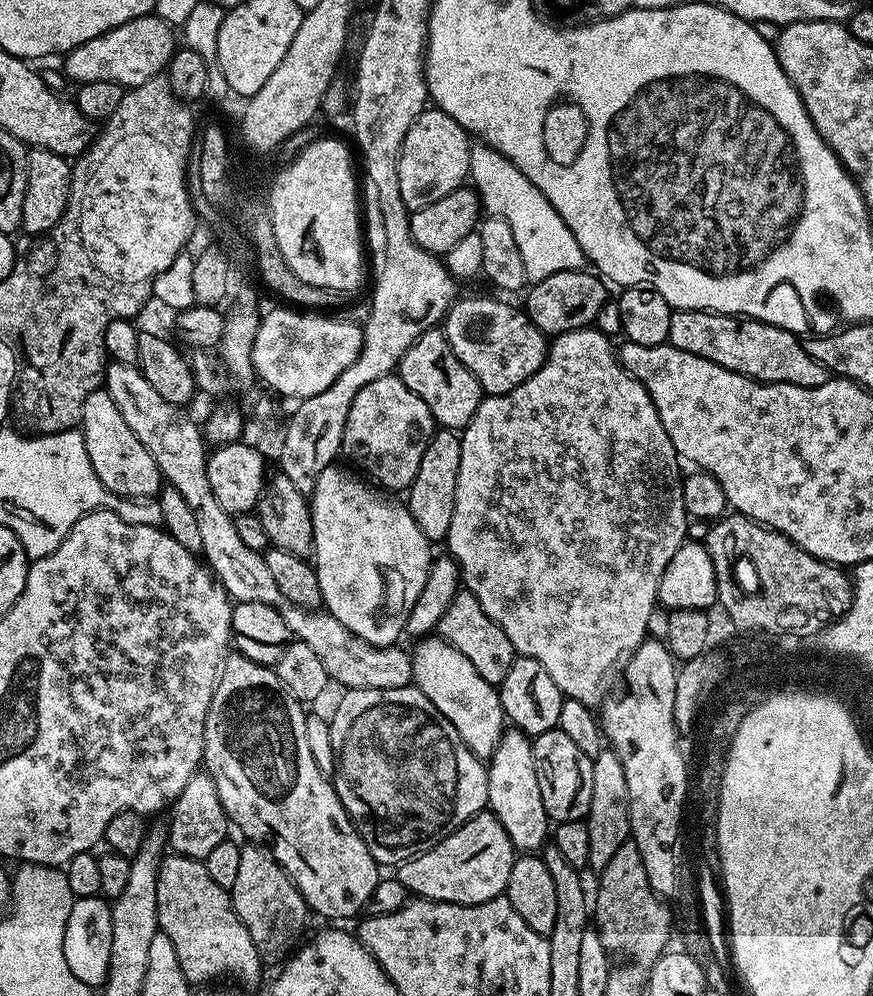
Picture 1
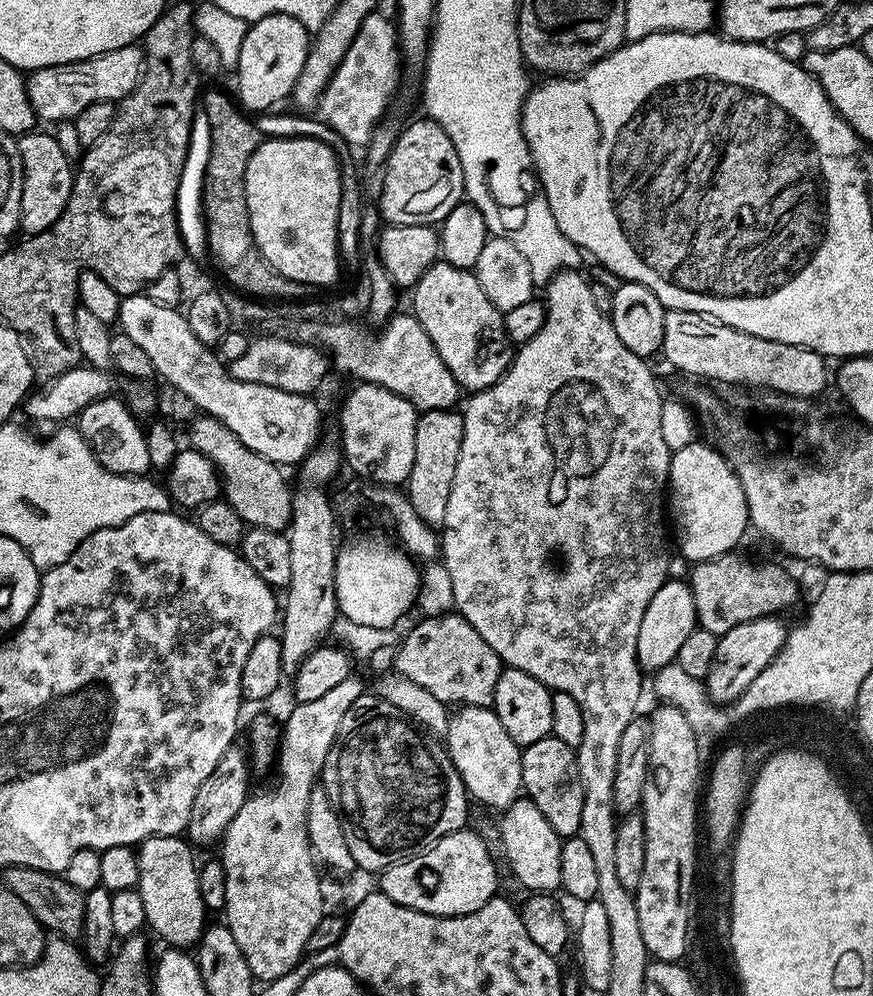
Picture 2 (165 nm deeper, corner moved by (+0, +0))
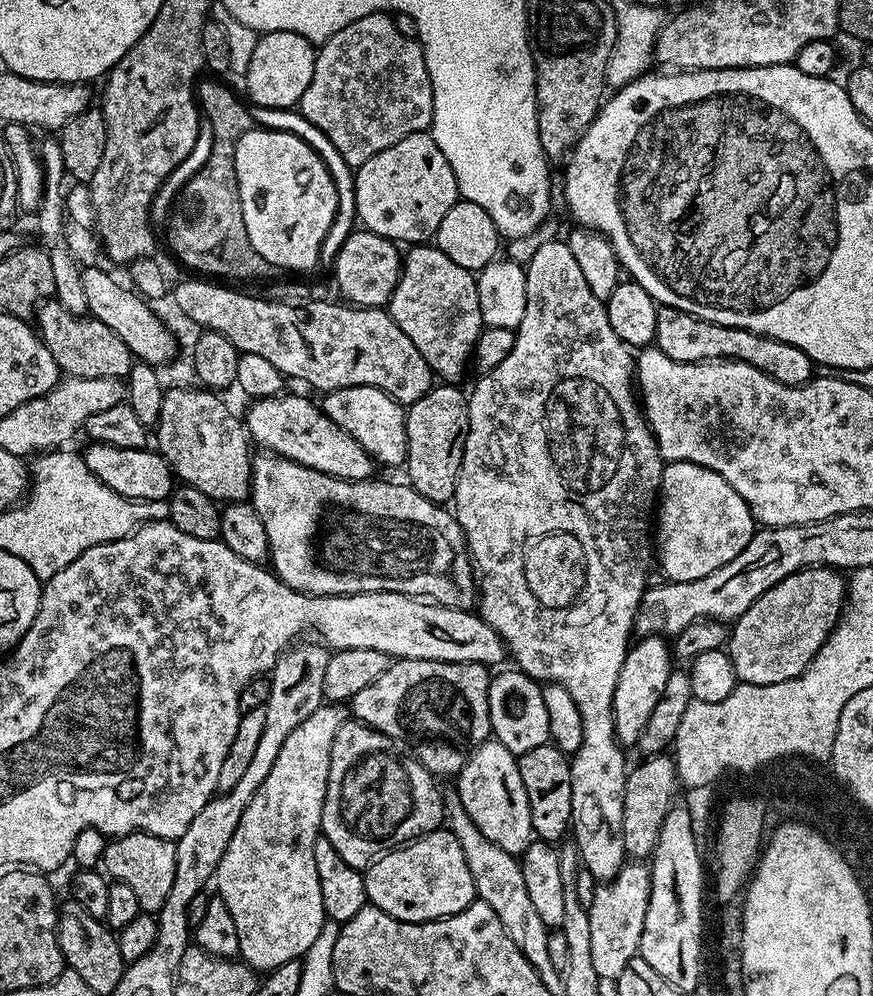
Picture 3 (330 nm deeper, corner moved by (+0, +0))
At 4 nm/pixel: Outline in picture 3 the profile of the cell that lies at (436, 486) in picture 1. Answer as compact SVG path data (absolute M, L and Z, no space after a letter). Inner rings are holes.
M444 382L439 386L433 386L426 395L418 398L418 402L407 405L408 477L406 480L415 492L422 494L422 498L444 506L455 497L469 426L468 396L455 383Z

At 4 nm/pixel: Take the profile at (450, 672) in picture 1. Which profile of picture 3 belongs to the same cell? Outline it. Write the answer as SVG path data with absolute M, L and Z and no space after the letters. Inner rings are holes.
M489 738L473 748L454 783L466 814L474 818L474 826L478 826L494 846L519 857L534 843L530 802L526 798L526 786L522 786L522 774L518 774L517 753L506 750L499 740Z

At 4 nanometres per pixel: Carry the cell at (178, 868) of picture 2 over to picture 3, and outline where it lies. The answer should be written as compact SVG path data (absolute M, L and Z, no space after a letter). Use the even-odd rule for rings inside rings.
M131 832L119 838L109 839L102 868L115 882L126 882L134 894L138 894L141 913L155 914L166 902L170 885L174 883L174 858L176 846L171 840L151 836L148 832Z

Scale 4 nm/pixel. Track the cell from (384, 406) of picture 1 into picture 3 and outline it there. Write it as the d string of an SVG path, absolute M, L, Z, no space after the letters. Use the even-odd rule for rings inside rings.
M350 386L327 393L322 400L322 411L326 413L350 438L358 441L358 446L370 454L377 465L385 464L396 468L408 459L408 439L406 438L406 408L392 396L386 395L374 386Z

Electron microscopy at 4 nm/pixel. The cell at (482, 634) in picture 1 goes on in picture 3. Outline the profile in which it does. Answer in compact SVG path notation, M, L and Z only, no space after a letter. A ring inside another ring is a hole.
M393 659L376 682L370 682L366 690L354 694L350 702L350 712L362 724L370 725L393 742L405 740L422 767L433 777L455 777L467 762L473 748L483 744L492 736L490 706L488 705L488 681L490 672L482 664L462 662L438 662L437 660Z

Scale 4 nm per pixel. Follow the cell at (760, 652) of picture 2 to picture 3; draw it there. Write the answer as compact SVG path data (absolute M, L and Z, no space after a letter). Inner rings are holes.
M804 568L800 572L782 578L766 594L762 594L741 616L736 617L726 641L726 651L732 660L737 681L741 684L766 686L774 682L786 682L798 678L810 666L814 654L818 654L826 638L836 628L846 603L846 580L837 569Z

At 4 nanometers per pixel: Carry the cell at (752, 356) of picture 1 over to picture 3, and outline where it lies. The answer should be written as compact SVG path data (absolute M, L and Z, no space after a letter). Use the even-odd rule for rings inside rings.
M657 307L655 347L670 358L687 364L698 364L709 360L740 360L765 372L770 378L786 386L806 384L814 376L814 365L809 356L790 342L775 340L745 328L731 328L712 324L677 308Z

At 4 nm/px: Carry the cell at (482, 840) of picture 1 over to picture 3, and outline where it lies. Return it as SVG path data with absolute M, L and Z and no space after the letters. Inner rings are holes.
M451 830L427 832L417 840L376 857L364 872L364 885L368 903L394 918L415 924L421 924L427 920L441 920L443 916L458 914L477 899L474 878L470 878L470 866L466 866L462 846L458 846L458 838L454 838Z

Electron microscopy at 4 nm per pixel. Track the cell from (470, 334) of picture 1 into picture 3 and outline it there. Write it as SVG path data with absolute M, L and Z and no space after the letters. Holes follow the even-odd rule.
M425 242L419 246L407 249L400 269L400 281L394 290L386 310L398 322L398 330L418 346L418 354L426 358L432 367L433 373L444 382L460 382L464 371L470 368L472 351L480 337L480 331L486 327L482 318L482 310L478 306L478 290L476 289L476 276L468 272L458 262L453 262L442 254L442 250Z

